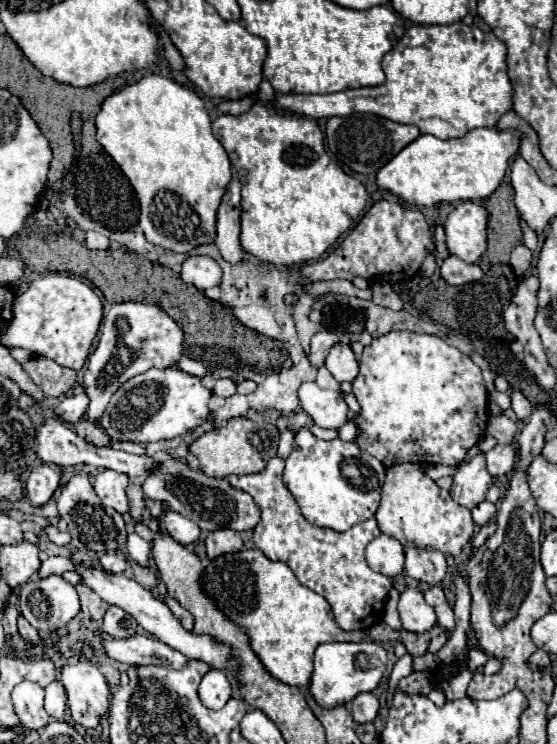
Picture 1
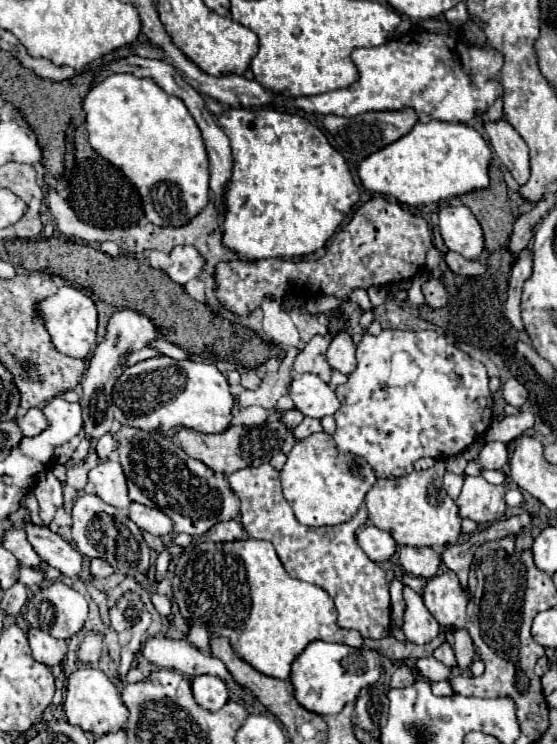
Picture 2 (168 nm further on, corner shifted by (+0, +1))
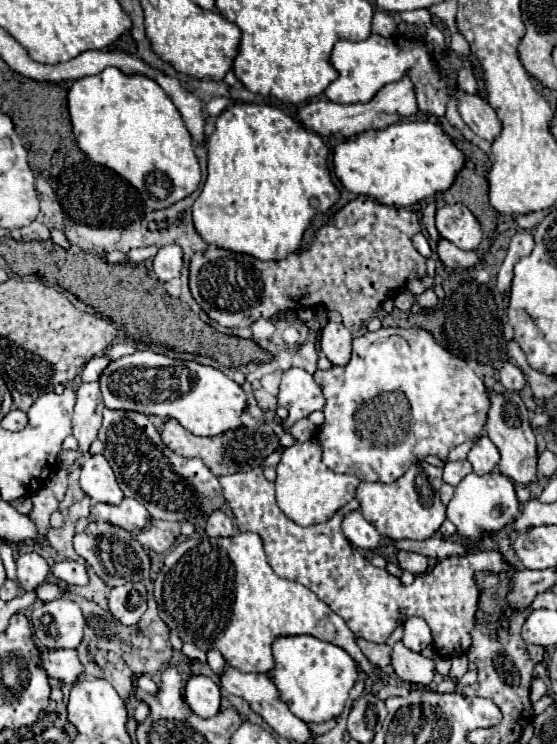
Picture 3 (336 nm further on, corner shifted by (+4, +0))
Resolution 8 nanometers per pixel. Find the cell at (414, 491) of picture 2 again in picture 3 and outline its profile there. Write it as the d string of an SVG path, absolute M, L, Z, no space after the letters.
M417 462L391 484L361 482L355 498L361 504L361 514L377 528L381 536L391 540L427 540L435 536L435 532L445 522L445 504L439 498L441 484L441 468Z

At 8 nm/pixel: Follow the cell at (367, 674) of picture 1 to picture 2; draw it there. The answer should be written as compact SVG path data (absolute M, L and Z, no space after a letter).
M313 641L293 661L289 681L295 687L295 699L301 707L317 715L339 713L345 703L355 701L363 687L373 685L381 675L381 657L371 649L353 649L341 643Z

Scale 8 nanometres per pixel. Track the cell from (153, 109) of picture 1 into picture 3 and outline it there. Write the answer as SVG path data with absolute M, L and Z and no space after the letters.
M105 68L101 74L85 76L77 80L67 94L69 114L73 124L73 134L79 142L79 148L97 164L111 168L127 182L131 182L141 194L143 202L151 210L163 210L171 204L187 198L199 188L201 170L197 156L193 152L191 134L181 120L181 114L169 100L169 96L161 90L157 82L147 76L125 76L117 68Z

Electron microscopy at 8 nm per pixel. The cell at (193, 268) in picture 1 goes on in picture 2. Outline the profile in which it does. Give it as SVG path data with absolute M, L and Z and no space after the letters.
M175 247L171 251L171 265L165 269L165 273L175 283L185 285L201 273L201 267L203 259L199 259L199 253L193 247Z

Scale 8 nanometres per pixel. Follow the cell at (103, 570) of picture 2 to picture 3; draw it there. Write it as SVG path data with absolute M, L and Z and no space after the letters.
M65 560L65 562L57 562L55 568L53 568L53 574L67 582L67 584L79 584L79 586L85 586L89 584L89 574L87 574L87 568L79 562L73 562L73 560Z

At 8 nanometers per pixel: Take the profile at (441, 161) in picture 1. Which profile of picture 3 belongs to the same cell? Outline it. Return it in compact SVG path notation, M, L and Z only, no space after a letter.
M399 122L381 132L369 130L355 136L353 140L339 144L333 152L335 174L349 192L375 198L389 206L411 206L419 200L445 192L455 182L455 176L459 174L459 168L463 168L465 162L467 154L461 148L457 148L451 136L435 122Z

